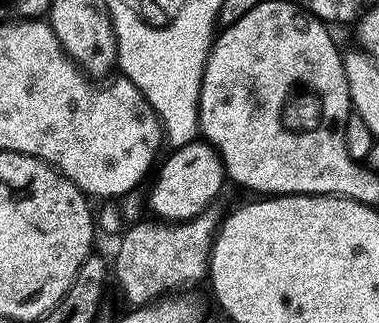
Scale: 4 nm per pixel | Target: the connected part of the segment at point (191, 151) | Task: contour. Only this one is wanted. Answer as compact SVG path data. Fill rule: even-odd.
M194 141L172 148L168 153L170 155L166 157L165 164L163 159L152 176L154 179L153 188L149 191L149 207L157 214L154 216L158 220L181 223L210 210L212 203L209 202L227 187L227 176L219 153L210 143Z

